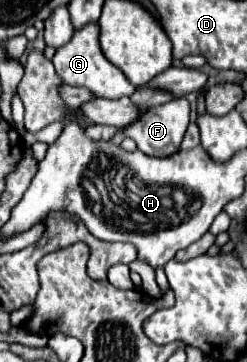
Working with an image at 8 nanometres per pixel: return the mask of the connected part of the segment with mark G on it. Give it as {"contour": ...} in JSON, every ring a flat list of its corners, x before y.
{"contour":[[90,23,90,25,82,27,82,31,76,31,74,37,70,39,70,43,66,43,62,49,56,51,52,63,54,63,56,71,58,71,58,77,66,85,86,87,88,91,94,91,94,97,120,99,124,95,132,95,136,91,136,87,130,85,130,81,126,79,126,75,104,57,104,53,100,51,98,33,100,33,98,23]]}

